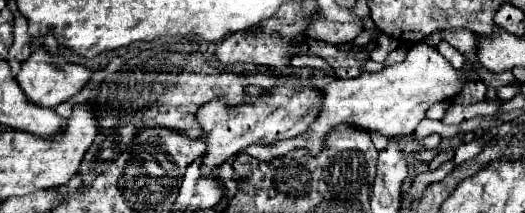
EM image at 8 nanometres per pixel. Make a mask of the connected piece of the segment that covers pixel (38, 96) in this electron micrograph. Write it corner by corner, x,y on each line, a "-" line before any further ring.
38,48
26,62
22,62
22,68
20,68
16,82
22,88
28,102
44,106
44,108
54,108
60,102
70,100
76,92
80,92
90,76
92,76
92,70
78,66
78,64
60,66
60,64
52,62
52,58
48,56
48,52
44,48

